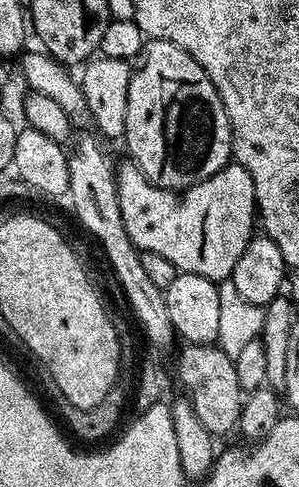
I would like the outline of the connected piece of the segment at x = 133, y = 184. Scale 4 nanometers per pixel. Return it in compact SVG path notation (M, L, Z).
M124 160L123 163L118 163L115 183L117 200L121 204L121 220L125 220L125 232L129 232L129 240L136 250L143 254L165 256L165 260L169 260L169 264L173 264L176 271L205 276L216 284L230 279L234 265L253 237L251 229L254 226L256 229L257 226L253 176L249 176L249 172L245 172L243 166L228 164L225 168L221 168L221 172L209 176L209 180L190 186L187 190L177 191L162 190L160 186L153 185L135 167L134 162Z

